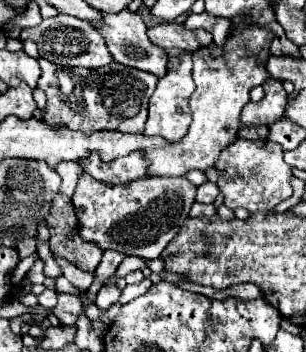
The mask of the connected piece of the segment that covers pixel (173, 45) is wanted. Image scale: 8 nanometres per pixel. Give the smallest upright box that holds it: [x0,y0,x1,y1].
[148,24,212,68]

